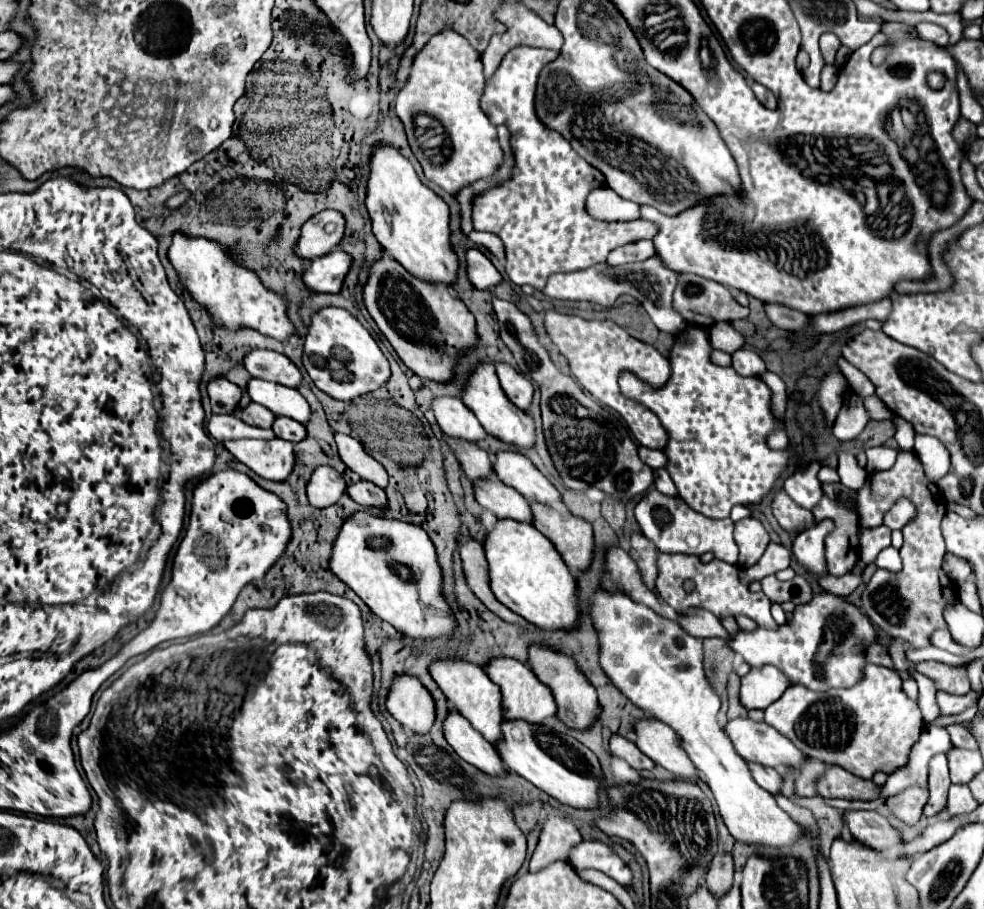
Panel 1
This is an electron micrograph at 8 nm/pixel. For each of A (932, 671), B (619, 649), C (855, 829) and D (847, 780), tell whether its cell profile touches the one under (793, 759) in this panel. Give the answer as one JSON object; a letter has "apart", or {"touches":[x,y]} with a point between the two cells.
{"A":"apart","B":{"touches":[733,746]},"C":"apart","D":"apart"}

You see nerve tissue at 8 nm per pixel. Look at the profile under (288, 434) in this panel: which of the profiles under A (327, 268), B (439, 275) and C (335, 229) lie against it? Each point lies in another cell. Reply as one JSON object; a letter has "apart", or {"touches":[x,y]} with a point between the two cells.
{"A":"apart","B":"apart","C":"apart"}

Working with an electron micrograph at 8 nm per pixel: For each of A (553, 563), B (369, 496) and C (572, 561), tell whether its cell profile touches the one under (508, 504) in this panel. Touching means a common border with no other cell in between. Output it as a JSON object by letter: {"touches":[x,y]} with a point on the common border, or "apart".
{"A":{"touches":[514,520]},"B":"apart","C":{"touches":[531,513]}}

